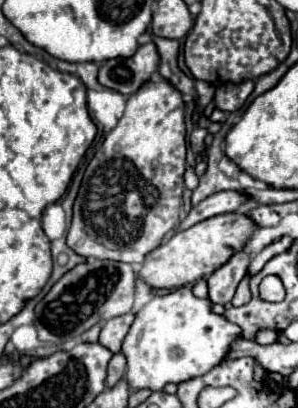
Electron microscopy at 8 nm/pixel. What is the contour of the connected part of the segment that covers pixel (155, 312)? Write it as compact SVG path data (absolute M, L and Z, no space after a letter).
M179 287L175 293L151 299L135 317L121 353L127 357L125 381L131 389L163 391L167 383L183 383L205 375L221 363L229 345L241 337L235 323L209 311L209 299L197 299L191 289Z

